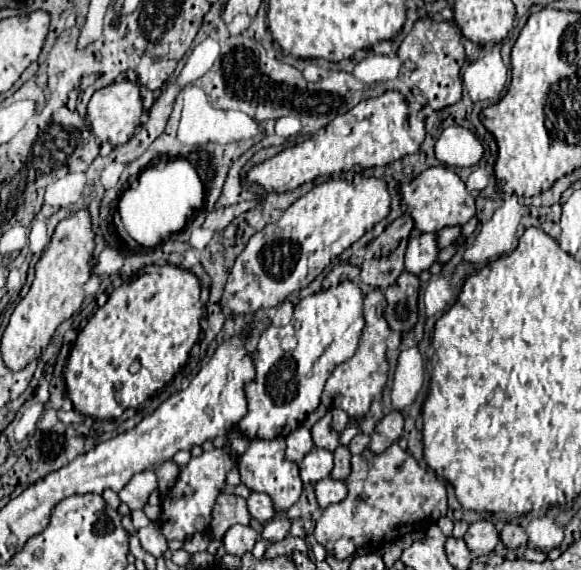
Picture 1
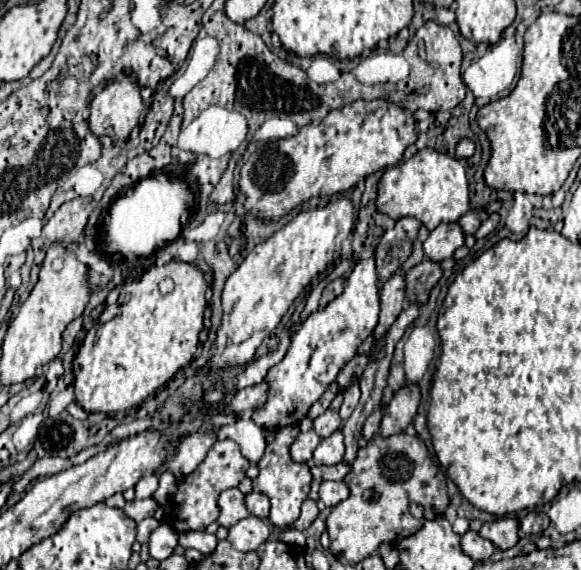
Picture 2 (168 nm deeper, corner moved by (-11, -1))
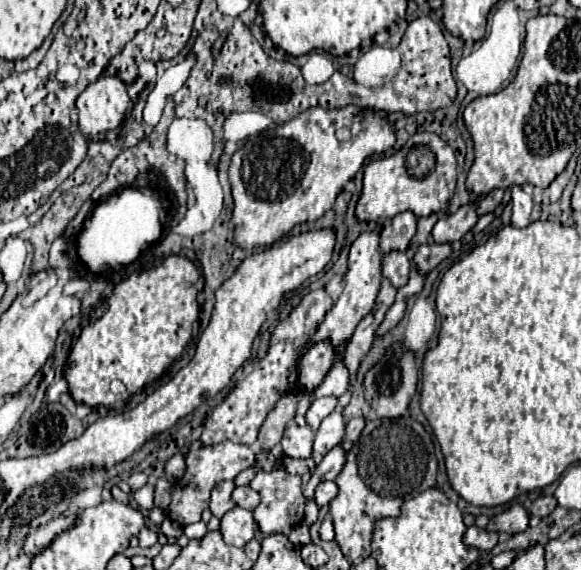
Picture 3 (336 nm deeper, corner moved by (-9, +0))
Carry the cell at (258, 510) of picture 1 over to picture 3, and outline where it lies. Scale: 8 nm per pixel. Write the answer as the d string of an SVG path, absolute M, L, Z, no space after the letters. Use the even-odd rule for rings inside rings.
M248 485L246 487L236 487L234 493L232 493L232 499L238 507L248 509L248 511L254 511L260 503L260 495L254 489L250 489Z

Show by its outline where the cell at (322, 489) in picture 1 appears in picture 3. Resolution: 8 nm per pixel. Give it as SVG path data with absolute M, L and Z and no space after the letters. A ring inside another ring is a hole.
M322 481L322 483L316 487L314 501L316 501L318 507L322 507L322 505L328 505L336 495L338 495L338 485L336 485L334 481Z

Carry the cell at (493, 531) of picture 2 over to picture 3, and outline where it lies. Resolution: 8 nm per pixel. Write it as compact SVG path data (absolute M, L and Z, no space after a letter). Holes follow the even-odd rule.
M512 505L510 509L502 511L500 515L492 517L486 531L496 531L496 533L508 533L508 535L516 535L522 533L528 527L528 513L522 505Z

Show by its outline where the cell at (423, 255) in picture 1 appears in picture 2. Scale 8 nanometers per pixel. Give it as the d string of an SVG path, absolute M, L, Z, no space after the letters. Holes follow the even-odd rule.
M458 222L440 224L430 232L428 240L424 242L424 252L426 252L426 258L442 262L450 258L462 244L464 244L464 230L460 228Z

